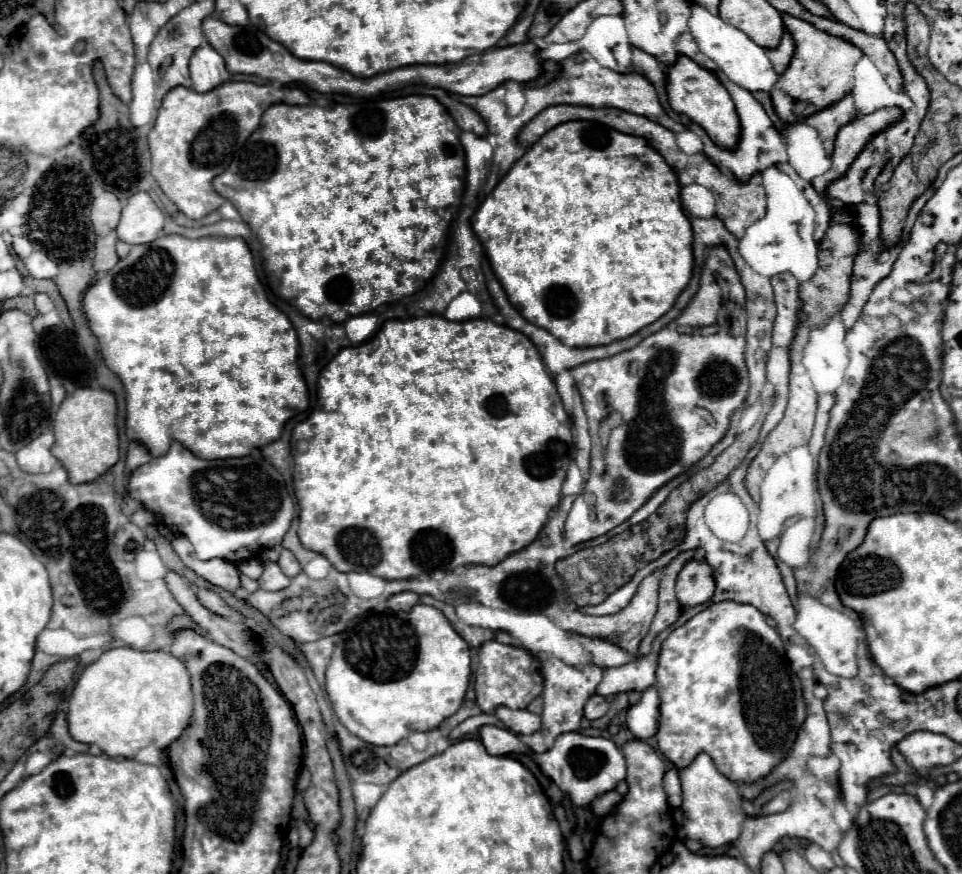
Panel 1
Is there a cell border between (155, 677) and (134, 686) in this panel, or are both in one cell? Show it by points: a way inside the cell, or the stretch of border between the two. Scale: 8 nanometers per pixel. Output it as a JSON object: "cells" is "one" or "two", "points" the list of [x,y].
{"cells":"one","points":[[142,676]]}

